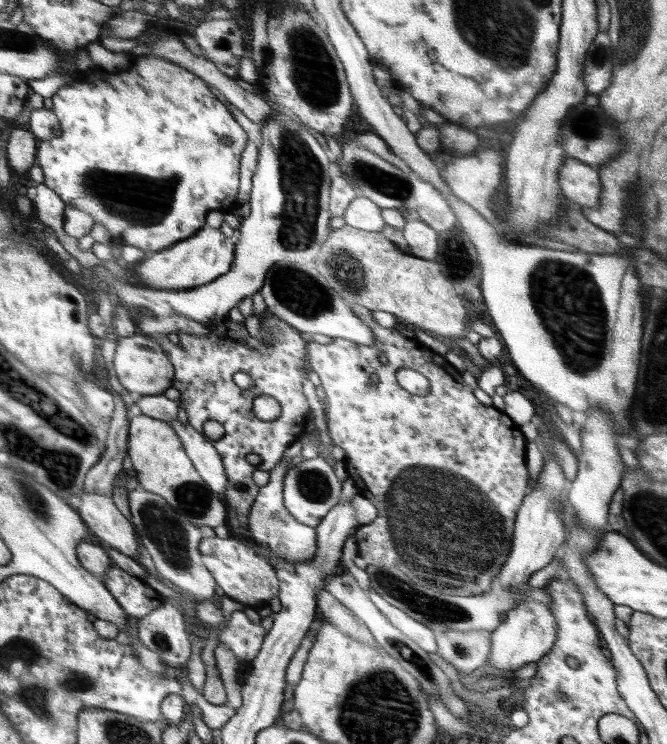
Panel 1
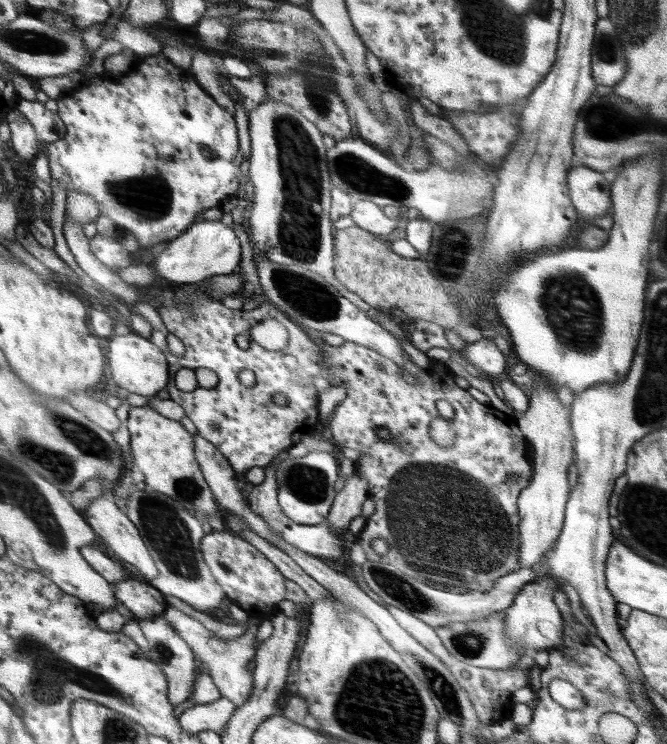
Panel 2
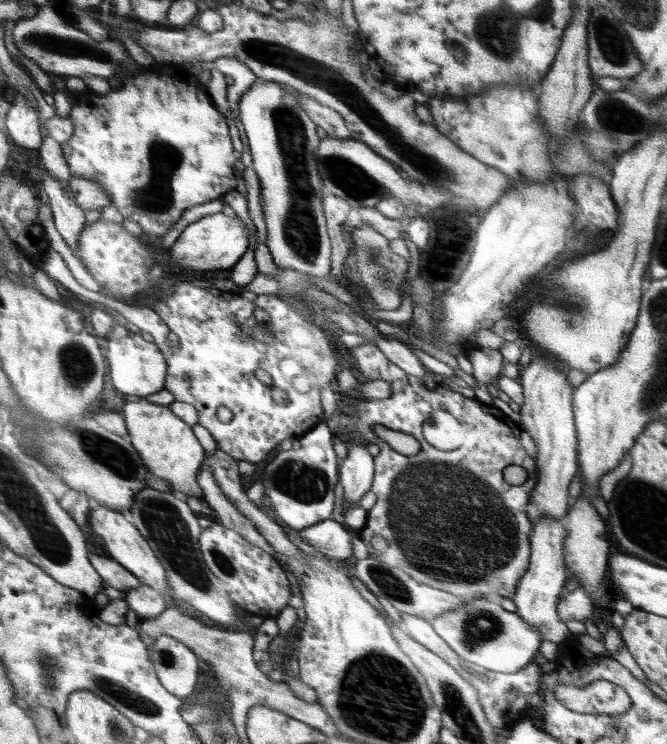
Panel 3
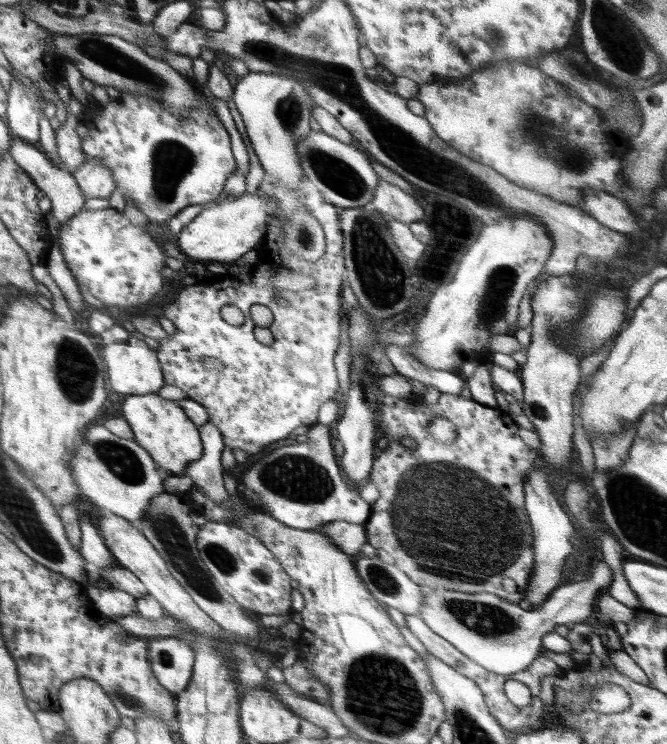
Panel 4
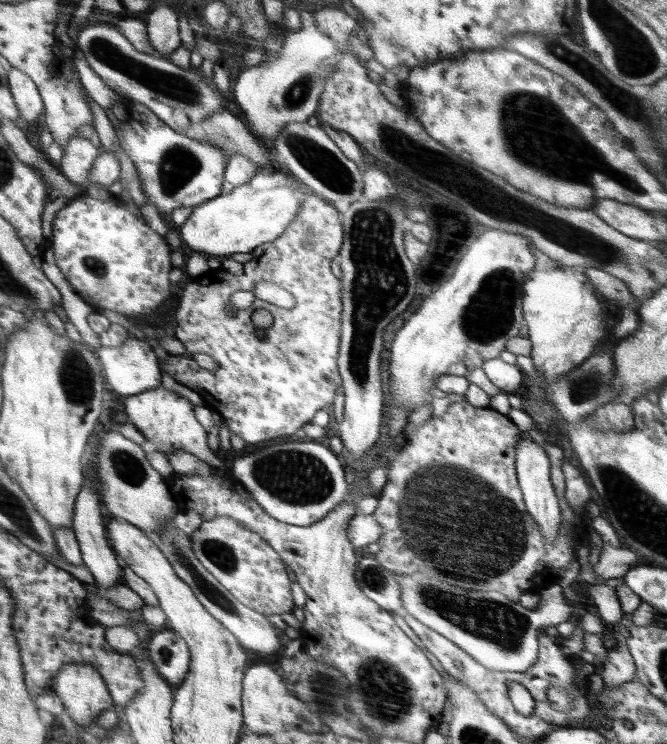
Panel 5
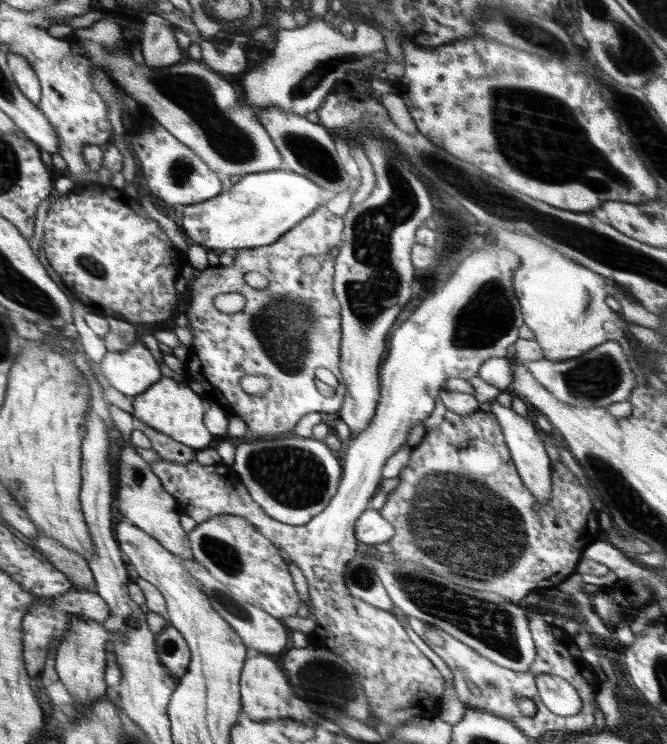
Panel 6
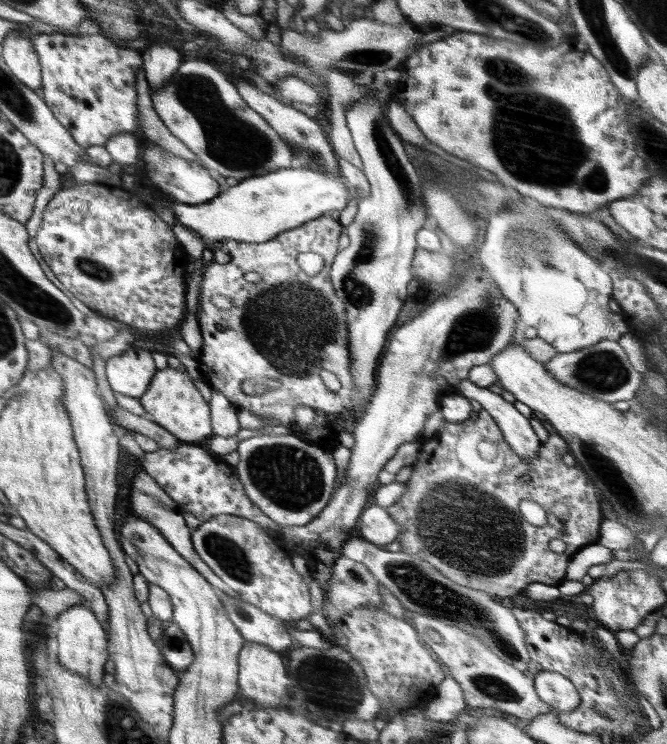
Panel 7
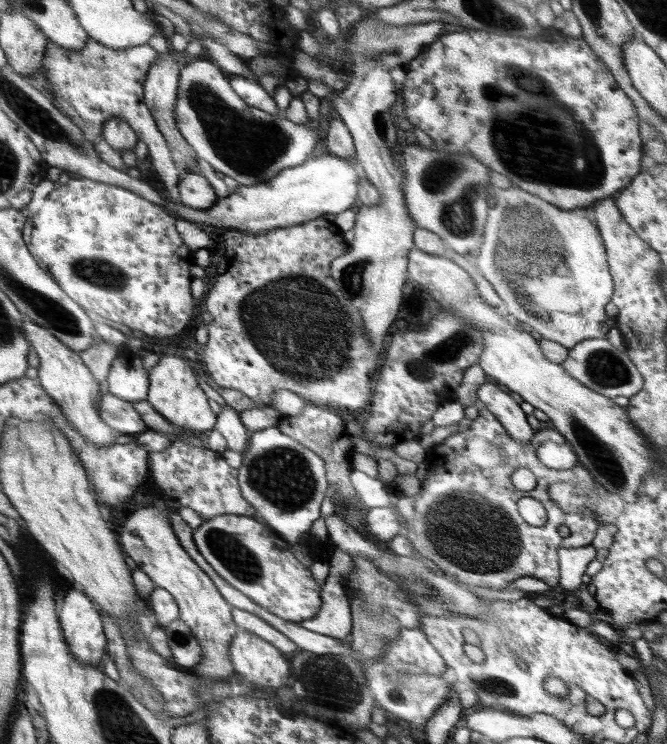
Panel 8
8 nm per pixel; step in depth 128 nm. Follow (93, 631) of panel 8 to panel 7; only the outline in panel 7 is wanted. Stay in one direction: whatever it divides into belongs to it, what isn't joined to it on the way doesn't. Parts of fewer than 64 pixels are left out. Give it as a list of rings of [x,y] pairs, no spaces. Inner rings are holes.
[[[81,602],[72,608],[68,608],[58,616],[58,660],[63,668],[78,672],[86,677],[91,684],[103,684],[102,677],[105,674],[104,664],[108,662],[109,652],[107,632],[100,626],[98,616],[86,604]]]

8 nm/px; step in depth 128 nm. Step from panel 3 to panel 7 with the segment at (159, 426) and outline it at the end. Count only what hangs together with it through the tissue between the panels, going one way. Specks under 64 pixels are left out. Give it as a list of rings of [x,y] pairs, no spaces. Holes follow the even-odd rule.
[[[167,367],[157,369],[146,392],[139,396],[148,418],[161,428],[168,430],[180,442],[200,444],[212,433],[211,410],[188,373]]]

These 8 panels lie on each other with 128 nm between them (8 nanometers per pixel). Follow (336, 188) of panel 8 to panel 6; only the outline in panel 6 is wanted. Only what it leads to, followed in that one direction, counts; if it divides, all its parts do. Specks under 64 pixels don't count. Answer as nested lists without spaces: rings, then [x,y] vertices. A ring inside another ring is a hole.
[[[285,167],[247,174],[233,184],[228,192],[222,192],[220,196],[202,204],[186,206],[184,216],[180,216],[182,228],[192,242],[217,253],[226,248],[238,250],[266,246],[276,242],[320,205],[326,204],[326,200],[321,198],[322,193],[320,185]]]

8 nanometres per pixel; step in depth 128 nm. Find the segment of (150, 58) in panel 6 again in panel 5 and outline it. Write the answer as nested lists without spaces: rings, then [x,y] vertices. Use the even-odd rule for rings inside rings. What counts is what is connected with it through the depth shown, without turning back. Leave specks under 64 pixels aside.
[[[153,6],[145,14],[147,35],[150,44],[156,49],[157,56],[165,56],[181,45],[178,29],[178,15],[168,6]]]

